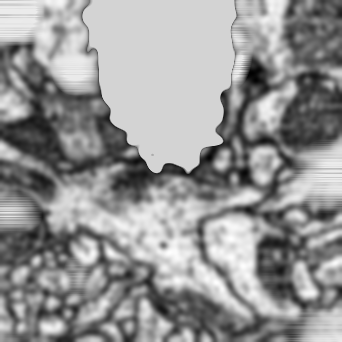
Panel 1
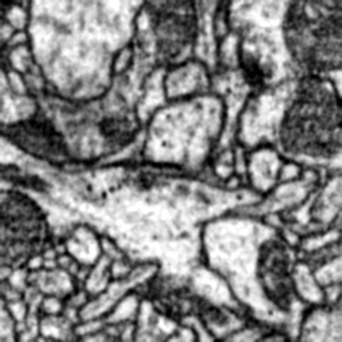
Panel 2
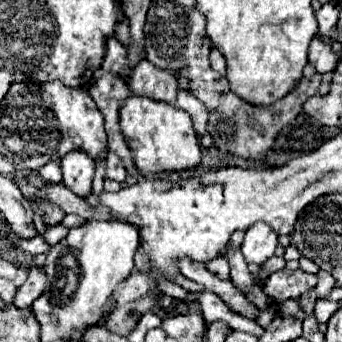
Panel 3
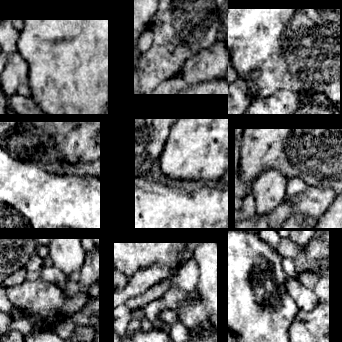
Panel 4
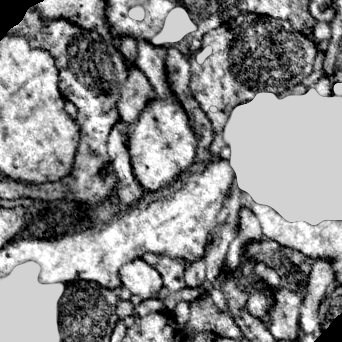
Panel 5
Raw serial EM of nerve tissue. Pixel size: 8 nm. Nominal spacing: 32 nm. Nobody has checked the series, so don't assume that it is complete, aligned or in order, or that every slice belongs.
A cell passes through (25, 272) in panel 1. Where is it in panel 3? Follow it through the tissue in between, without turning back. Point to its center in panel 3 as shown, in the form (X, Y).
(325, 283)

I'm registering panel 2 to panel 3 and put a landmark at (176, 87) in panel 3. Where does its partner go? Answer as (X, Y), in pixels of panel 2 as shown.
(165, 87)

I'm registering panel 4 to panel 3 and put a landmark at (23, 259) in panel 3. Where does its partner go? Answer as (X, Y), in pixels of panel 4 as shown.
(305, 261)

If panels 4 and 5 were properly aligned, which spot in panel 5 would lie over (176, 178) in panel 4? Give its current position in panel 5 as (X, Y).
(160, 183)

